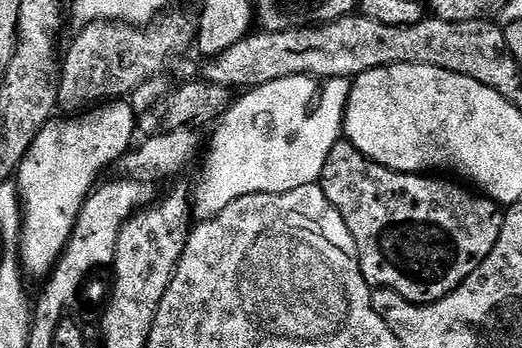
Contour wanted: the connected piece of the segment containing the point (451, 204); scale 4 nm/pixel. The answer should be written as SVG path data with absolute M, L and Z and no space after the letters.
M341 139L326 155L326 167L318 182L326 199L330 199L346 227L350 227L350 235L354 235L360 270L368 284L377 289L392 289L418 305L434 304L457 289L494 251L504 222L504 213L496 202L471 188L463 189L436 177L439 176L387 169L363 157L348 140Z

